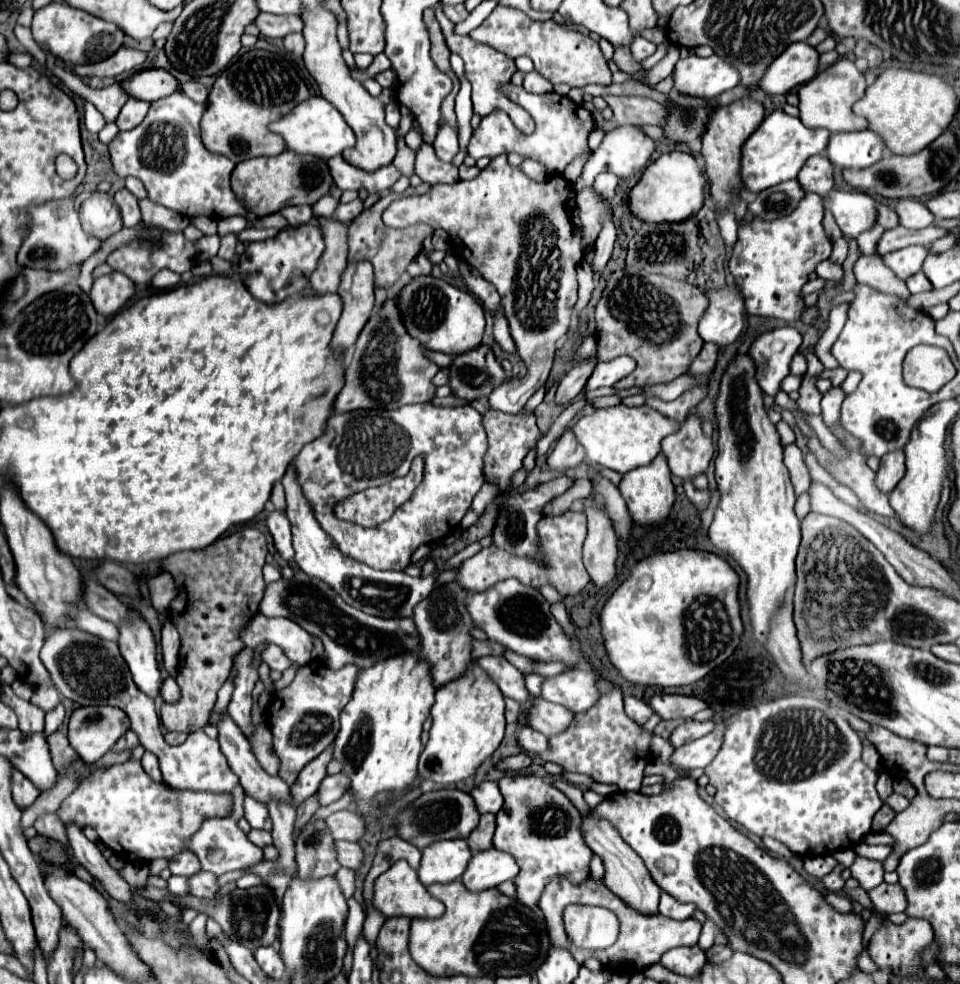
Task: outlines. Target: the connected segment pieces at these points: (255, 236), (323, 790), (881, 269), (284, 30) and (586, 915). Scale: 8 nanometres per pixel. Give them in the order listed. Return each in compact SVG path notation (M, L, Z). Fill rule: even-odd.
M249 227L249 229L243 229L239 235L237 235L237 239L239 241L243 241L243 243L251 243L251 241L263 241L263 239L269 239L269 237L275 237L277 235L277 231L279 229L253 229L253 227Z
M341 773L337 775L327 775L323 781L321 781L321 787L317 791L319 795L319 805L321 807L327 807L335 801L339 801L347 789L349 781L345 781L345 777L341 777Z
M861 255L855 263L855 273L857 281L865 285L873 285L875 289L881 289L883 293L905 293L909 295L907 287L903 281L897 281L893 273L883 265L881 255Z
M259 11L253 25L257 25L259 33L269 39L285 37L293 31L303 29L303 21L299 15L271 15L271 13L263 13L263 11Z
M567 905L563 919L569 939L581 949L607 949L619 937L619 919L605 907Z

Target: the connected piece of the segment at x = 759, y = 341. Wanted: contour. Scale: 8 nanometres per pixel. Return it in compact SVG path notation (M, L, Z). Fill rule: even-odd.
M781 327L759 335L751 347L749 357L755 363L757 383L767 395L779 391L781 381L789 375L789 363L801 345L801 333L795 327Z

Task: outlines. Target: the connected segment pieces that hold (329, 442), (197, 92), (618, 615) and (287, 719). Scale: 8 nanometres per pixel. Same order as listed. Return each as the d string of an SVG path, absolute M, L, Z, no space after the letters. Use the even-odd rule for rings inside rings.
M417 403L405 405L393 411L387 409L371 409L371 411L349 411L339 413L327 419L325 433L307 443L301 453L293 459L297 465L297 475L301 477L301 487L305 489L305 497L309 497L315 517L325 527L325 533L333 537L337 547L351 555L353 559L373 567L373 569L393 569L403 571L411 563L411 555L423 543L441 541L447 537L455 527L459 527L461 519L471 507L473 497L479 493L483 485L483 453L485 453L485 431L481 425L479 413L471 405L463 407L433 407L431 403ZM417 455L425 455L425 475L421 485L415 489L417 499L409 501L403 509L399 509L391 521L385 521L383 527L365 529L357 527L347 521L339 521L333 515L333 503L363 491L367 487L377 487L389 483L395 477L405 477L411 461Z
M195 81L183 83L181 89L183 89L183 93L185 93L189 99L193 99L195 103L203 103L203 105L207 103L207 89L205 89L201 83L195 83Z
M681 549L673 553L655 553L641 559L631 575L613 591L599 611L603 645L611 665L623 679L637 685L683 687L699 681L711 669L721 665L739 645L743 623L737 601L739 579L729 563L713 553Z
M311 661L297 671L289 687L273 695L273 703L267 711L267 723L273 733L275 753L281 757L281 779L287 785L293 785L299 771L335 741L339 733L339 713L353 697L355 679L357 669L353 669L353 665L331 671L325 669L325 663Z

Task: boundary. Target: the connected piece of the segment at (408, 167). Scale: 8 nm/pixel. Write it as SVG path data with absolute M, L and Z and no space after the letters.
M397 139L397 155L393 159L393 165L401 171L401 175L411 177L415 173L415 155L413 151L405 145L403 139Z

